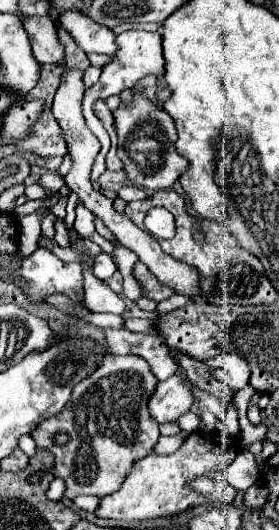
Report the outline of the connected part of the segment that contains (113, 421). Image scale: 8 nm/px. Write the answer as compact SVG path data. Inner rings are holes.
M106 356L100 368L86 380L78 382L72 390L72 398L60 414L44 420L30 434L36 446L44 446L56 456L54 476L66 482L66 498L80 494L108 496L120 488L128 476L132 462L150 456L158 442L158 424L150 418L148 398L152 396L158 380L150 372L146 360L138 356ZM80 408L80 432L94 432L92 438L80 440L74 424L74 410Z

